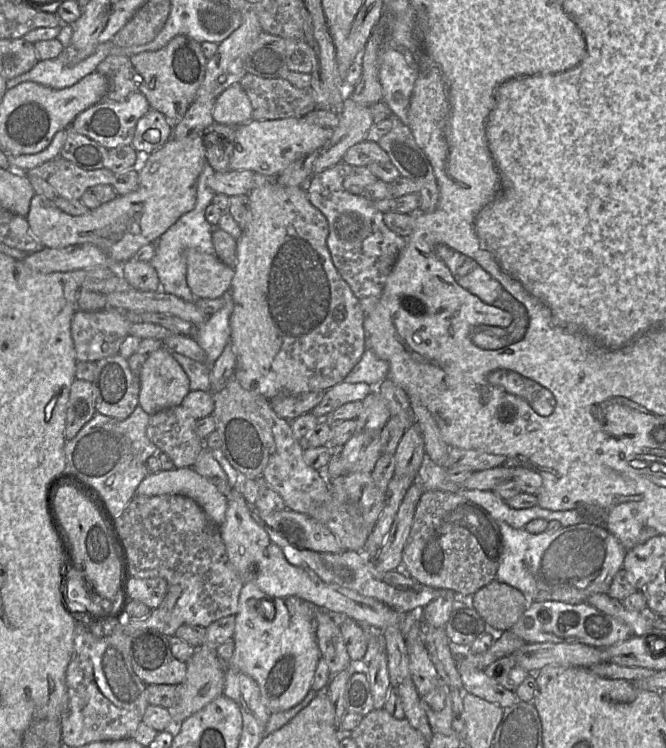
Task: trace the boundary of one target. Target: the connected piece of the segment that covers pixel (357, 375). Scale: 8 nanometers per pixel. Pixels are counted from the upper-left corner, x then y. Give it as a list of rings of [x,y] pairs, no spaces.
[[[367,348],[359,362],[345,377],[345,383],[366,383],[375,388],[387,378],[389,363],[379,358],[373,350]]]

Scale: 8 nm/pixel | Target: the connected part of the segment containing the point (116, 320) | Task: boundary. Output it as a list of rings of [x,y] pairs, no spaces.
[[[107,307],[94,312],[77,310],[71,322],[77,361],[97,362],[119,354],[132,324],[117,309]]]

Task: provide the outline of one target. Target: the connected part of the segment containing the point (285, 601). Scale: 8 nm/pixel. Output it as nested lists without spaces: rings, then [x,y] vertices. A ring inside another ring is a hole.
[[[244,583],[239,596],[238,612],[235,615],[233,640],[235,643],[233,655],[226,663],[226,669],[232,669],[253,678],[259,686],[263,704],[273,713],[286,711],[300,703],[311,689],[320,650],[316,641],[315,624],[317,608],[296,597],[270,598],[255,584]],[[261,606],[273,606],[274,616],[271,620],[261,614]]]

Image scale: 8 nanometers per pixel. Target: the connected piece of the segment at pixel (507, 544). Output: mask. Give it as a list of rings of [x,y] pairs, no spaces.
[[[497,521],[503,538],[503,554],[497,570],[498,582],[520,590],[530,602],[586,602],[593,594],[607,594],[611,582],[622,569],[626,550],[607,529],[580,523],[549,533],[528,533]]]

